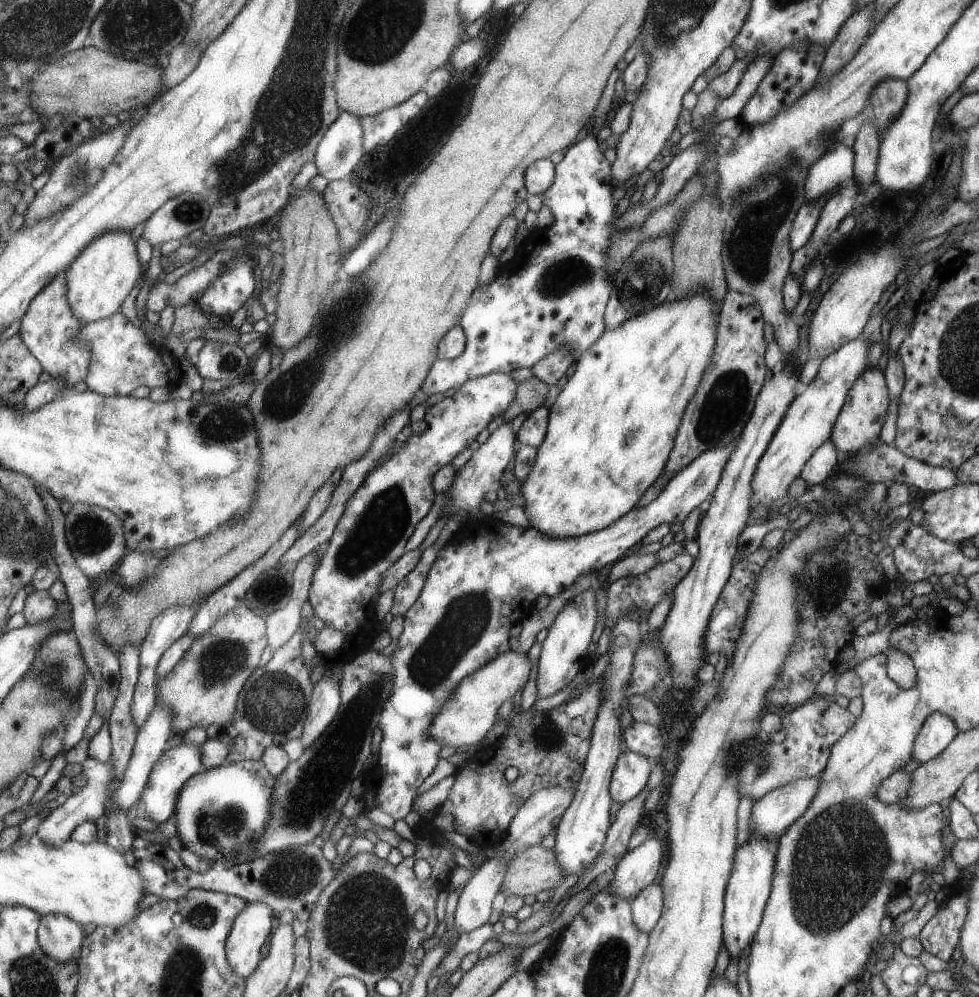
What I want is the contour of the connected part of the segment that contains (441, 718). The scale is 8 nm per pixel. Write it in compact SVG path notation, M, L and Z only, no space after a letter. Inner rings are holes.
M509 649L507 652L501 652L499 656L479 668L478 671L463 676L459 684L453 688L453 692L449 694L449 698L439 708L433 722L425 728L425 736L437 742L441 748L477 745L477 742L483 738L483 734L491 728L497 708L507 698L511 698L517 690L523 689L529 670L531 670L531 662L527 660L526 654L521 654L521 652L515 654Z

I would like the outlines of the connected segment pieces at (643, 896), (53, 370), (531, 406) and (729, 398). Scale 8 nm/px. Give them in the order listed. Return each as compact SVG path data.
M655 882L647 884L647 887L633 898L630 903L631 915L635 926L641 928L641 932L647 934L655 926L661 914L661 900L663 900L661 888Z
M61 272L51 284L33 302L21 321L18 331L29 351L41 362L50 377L65 378L65 391L74 390L79 382L86 383L91 366L91 346L85 340L79 340L79 330L86 326L79 322L69 308L67 300L67 274Z
M532 375L527 380L518 383L515 388L515 398L503 412L503 422L513 420L518 414L530 413L539 406L543 406L548 394L549 385Z
M731 290L726 292L721 311L718 312L714 355L702 375L703 388L699 388L699 396L695 396L691 406L686 408L683 424L678 428L674 440L674 448L671 448L670 458L663 468L665 474L682 470L705 450L727 446L743 431L761 386L773 374L764 362L764 323L753 298Z

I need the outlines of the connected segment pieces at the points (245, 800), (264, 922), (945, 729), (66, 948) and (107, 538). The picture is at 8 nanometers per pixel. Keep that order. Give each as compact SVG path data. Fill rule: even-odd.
M261 760L231 762L191 776L182 785L173 812L176 835L183 847L201 858L213 860L216 866L223 855L235 856L237 848L233 852L229 848L247 846L265 832L274 785L273 776Z
M249 902L245 904L243 912L239 912L239 916L235 916L233 926L230 928L230 934L225 941L225 958L227 964L230 964L231 972L235 978L245 981L251 972L258 967L259 964L259 948L265 942L265 938L271 932L271 908L261 902Z
M941 712L927 716L911 748L911 760L925 763L938 756L958 735L957 721Z
M47 914L40 921L39 944L47 956L61 964L79 962L86 938L82 926L63 914Z
M81 502L72 504L66 516L66 536L79 570L83 570L90 580L107 572L112 575L122 563L127 549L123 520L119 520L111 510Z

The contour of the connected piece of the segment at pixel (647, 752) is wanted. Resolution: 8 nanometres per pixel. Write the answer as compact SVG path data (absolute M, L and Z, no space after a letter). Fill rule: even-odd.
M632 721L623 730L623 740L628 750L653 762L663 756L663 748L667 748L667 740L663 740L663 728L659 728L659 724Z

